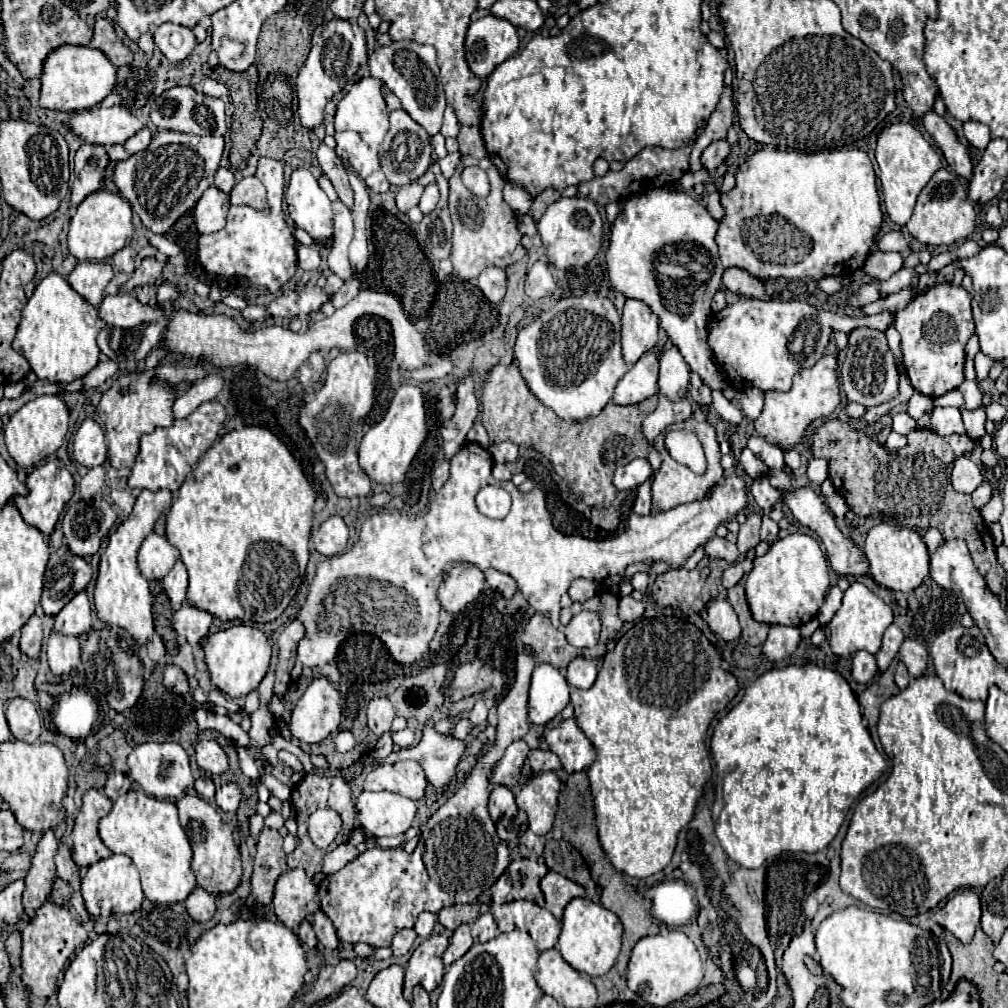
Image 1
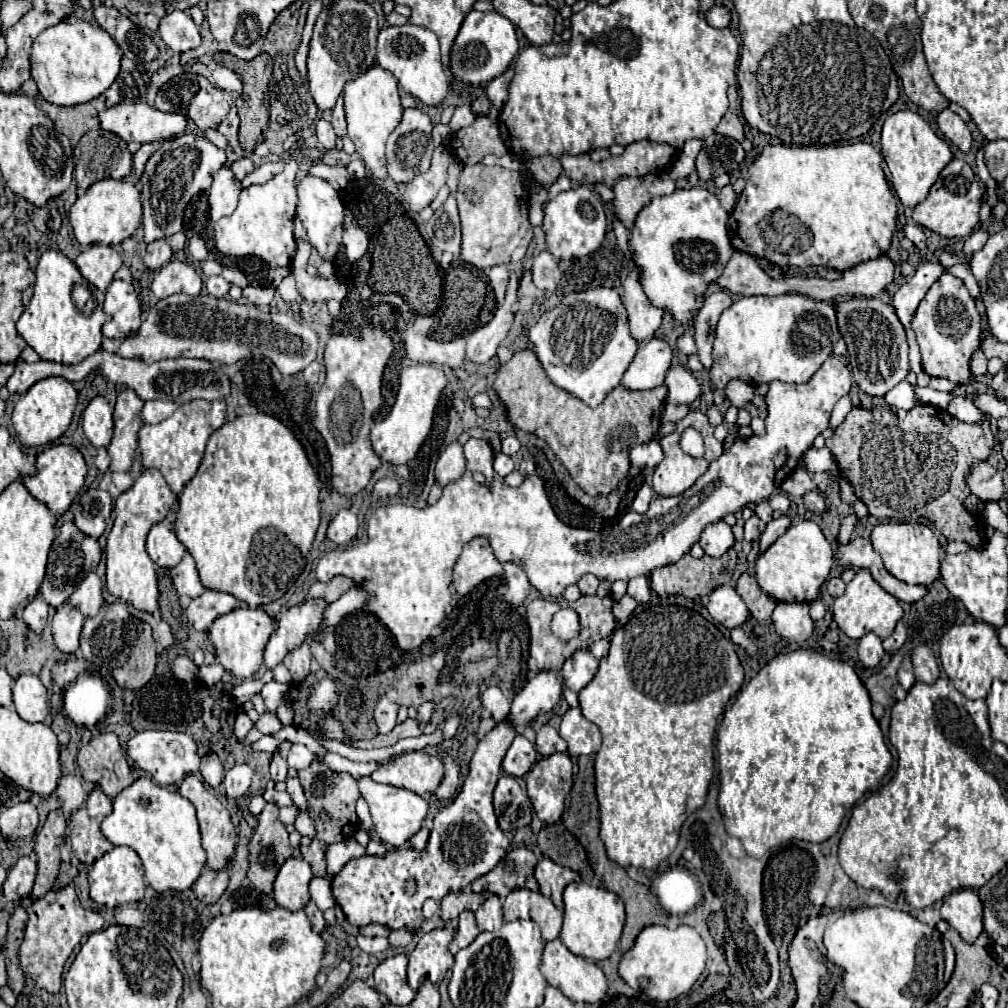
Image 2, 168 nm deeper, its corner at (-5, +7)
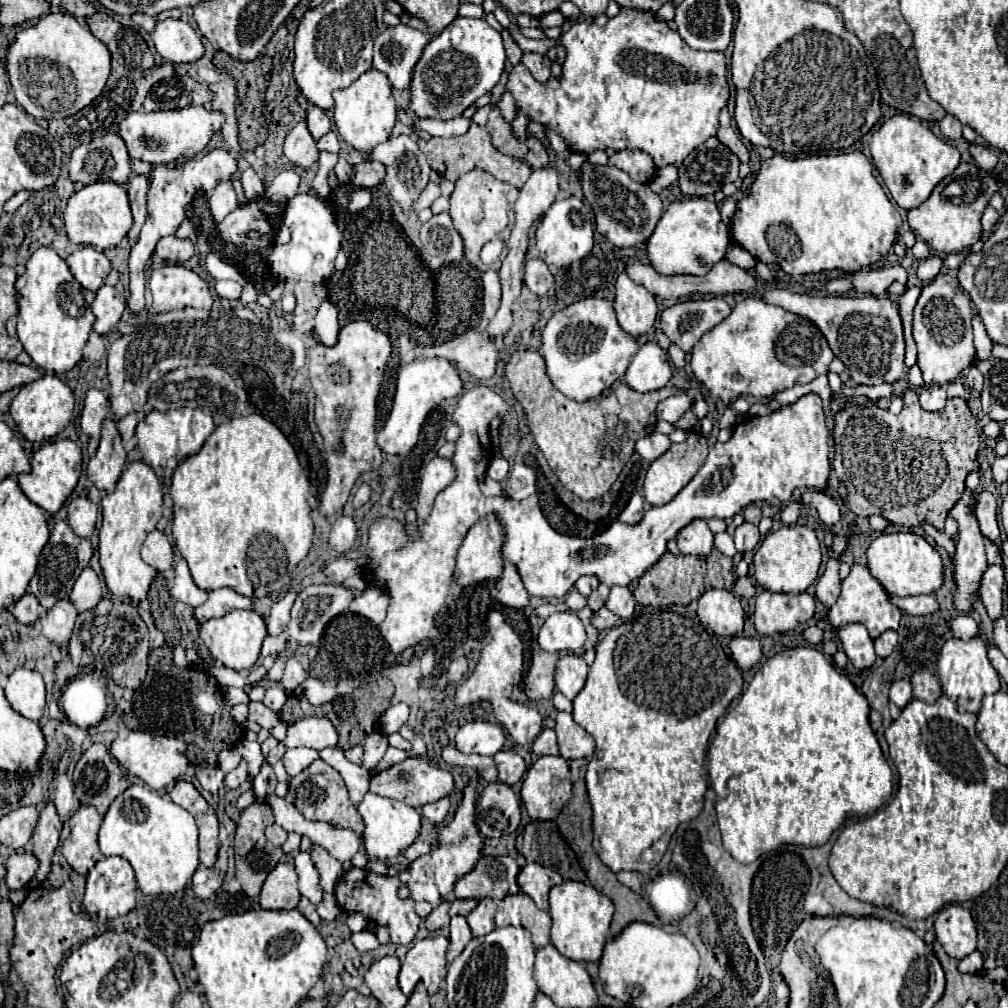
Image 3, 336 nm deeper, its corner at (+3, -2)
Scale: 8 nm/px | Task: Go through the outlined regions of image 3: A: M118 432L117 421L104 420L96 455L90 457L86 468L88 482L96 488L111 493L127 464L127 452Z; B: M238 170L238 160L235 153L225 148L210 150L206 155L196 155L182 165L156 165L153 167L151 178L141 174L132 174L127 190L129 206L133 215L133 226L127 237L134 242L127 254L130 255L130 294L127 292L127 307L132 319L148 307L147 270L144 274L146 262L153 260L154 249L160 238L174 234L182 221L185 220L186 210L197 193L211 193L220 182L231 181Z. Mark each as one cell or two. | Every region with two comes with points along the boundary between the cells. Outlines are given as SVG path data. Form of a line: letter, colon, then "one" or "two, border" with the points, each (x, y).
A: one
B: two, border (149, 179), (146, 192), (146, 217), (138, 239), (134, 243)

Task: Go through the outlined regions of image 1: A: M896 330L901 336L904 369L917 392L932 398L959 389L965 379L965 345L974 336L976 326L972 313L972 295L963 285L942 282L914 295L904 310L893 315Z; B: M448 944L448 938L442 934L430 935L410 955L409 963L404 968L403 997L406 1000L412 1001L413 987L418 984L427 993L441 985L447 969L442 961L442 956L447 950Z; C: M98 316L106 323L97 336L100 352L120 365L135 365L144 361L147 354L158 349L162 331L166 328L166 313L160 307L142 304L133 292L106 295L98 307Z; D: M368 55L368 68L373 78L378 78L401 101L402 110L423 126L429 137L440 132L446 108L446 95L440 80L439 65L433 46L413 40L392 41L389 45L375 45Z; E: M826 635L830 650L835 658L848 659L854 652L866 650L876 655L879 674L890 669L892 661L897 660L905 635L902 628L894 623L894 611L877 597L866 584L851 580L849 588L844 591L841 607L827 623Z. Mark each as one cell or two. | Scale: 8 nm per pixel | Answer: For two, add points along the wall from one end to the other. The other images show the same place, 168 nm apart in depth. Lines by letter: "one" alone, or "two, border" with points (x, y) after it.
A: one
B: one
C: one
D: one
E: two, border (893, 623), (882, 634), (881, 645), (876, 654)

